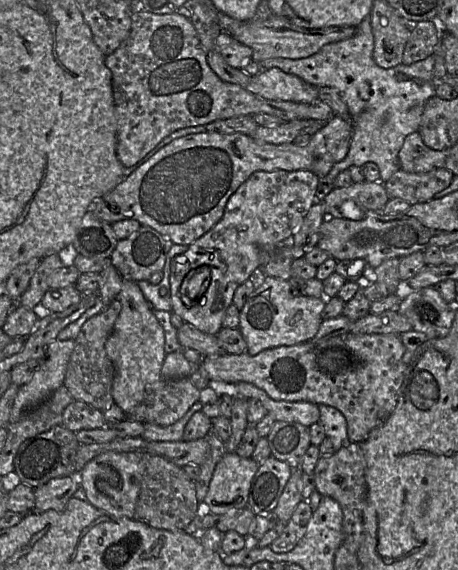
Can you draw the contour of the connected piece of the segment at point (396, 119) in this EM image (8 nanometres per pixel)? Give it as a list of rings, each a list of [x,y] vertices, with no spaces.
[[[370,17],[365,18],[357,27],[355,34],[348,39],[324,45],[312,56],[300,59],[272,58],[259,62],[263,70],[279,68],[288,74],[293,74],[305,82],[319,87],[332,87],[340,92],[344,98],[353,124],[353,134],[349,152],[346,158],[336,163],[331,171],[319,182],[319,193],[323,201],[334,189],[334,181],[340,172],[351,166],[364,166],[368,162],[374,162],[380,170],[380,182],[386,183],[390,177],[400,169],[399,151],[405,138],[420,127],[422,114],[426,101],[435,96],[434,76],[435,60],[431,55],[424,60],[410,65],[399,64],[389,69],[378,66],[373,59],[374,37],[371,29]]]

